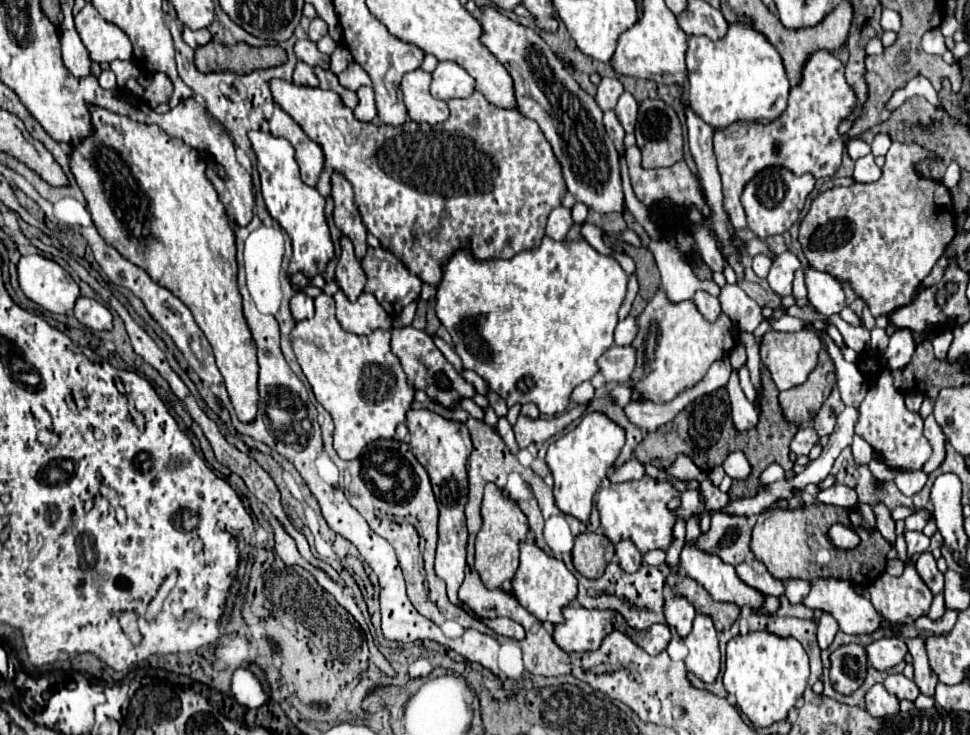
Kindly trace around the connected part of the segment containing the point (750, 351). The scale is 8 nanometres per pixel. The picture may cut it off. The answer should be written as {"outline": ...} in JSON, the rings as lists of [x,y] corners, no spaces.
{"outline":[[[741,333],[741,343],[747,349],[747,369],[751,375],[751,383],[753,387],[761,393],[763,385],[761,385],[761,359],[759,359],[759,345],[755,343],[751,333]]]}

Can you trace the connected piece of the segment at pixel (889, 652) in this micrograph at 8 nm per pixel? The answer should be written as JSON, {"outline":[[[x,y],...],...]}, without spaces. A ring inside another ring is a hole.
{"outline":[[[883,637],[867,647],[869,663],[877,671],[889,671],[891,667],[899,665],[907,653],[909,649],[901,637]]]}

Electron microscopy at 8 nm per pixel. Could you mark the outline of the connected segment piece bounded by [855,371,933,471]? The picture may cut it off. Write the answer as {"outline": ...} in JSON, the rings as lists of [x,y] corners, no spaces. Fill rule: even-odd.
{"outline":[[[887,371],[871,383],[871,389],[861,401],[855,433],[863,437],[875,449],[875,453],[881,453],[885,465],[897,471],[921,469],[933,451],[931,443],[923,435],[923,417],[919,415],[919,411],[907,409],[903,395],[893,387],[893,379]]]}

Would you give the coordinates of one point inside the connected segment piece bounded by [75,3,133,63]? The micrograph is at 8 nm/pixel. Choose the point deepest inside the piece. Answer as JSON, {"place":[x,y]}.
{"place":[104,41]}

